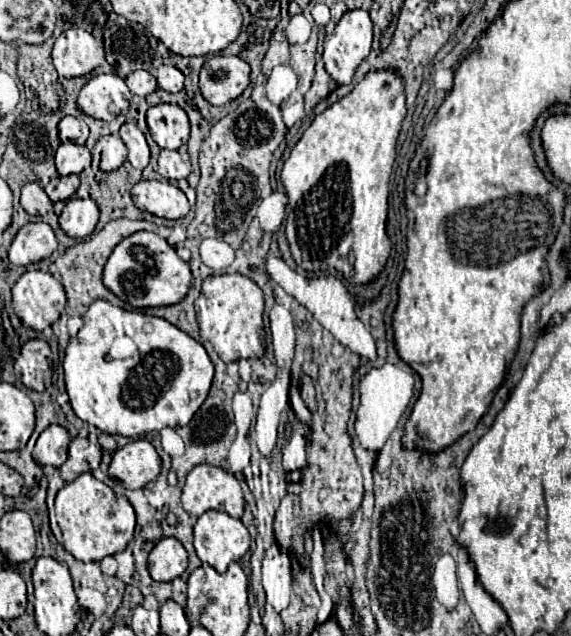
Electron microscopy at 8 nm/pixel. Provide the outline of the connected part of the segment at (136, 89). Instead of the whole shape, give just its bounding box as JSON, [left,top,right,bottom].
[126,71,158,97]

